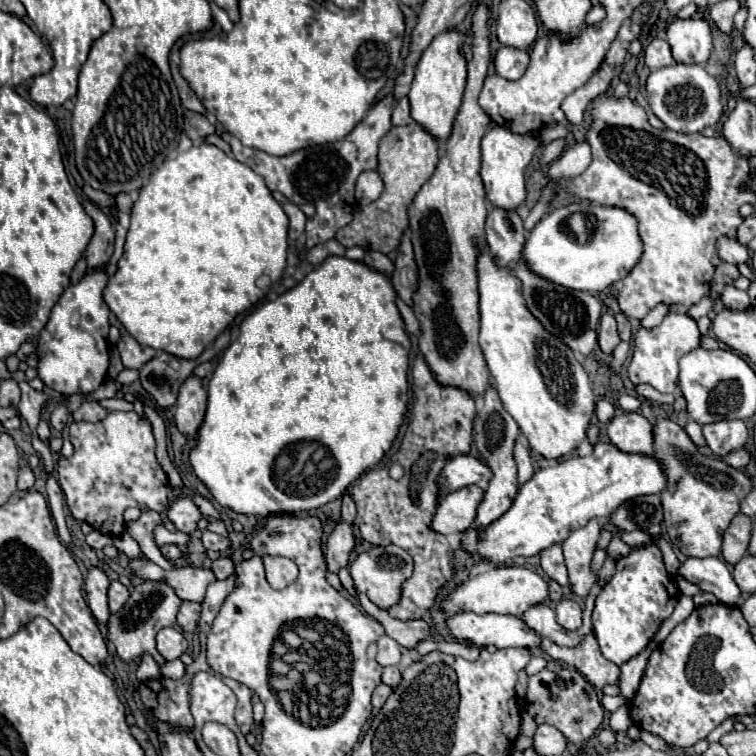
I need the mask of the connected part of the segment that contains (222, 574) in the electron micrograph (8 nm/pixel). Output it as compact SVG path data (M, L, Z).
M228 557L216 559L216 561L212 563L212 571L214 571L216 579L228 579L228 577L234 575L234 563L232 563L232 559L228 559Z

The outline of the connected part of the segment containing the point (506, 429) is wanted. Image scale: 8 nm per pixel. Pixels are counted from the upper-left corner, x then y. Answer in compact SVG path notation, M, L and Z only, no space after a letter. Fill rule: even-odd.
M490 383L486 393L480 397L478 411L476 411L476 417L474 417L474 443L480 451L480 459L492 471L492 479L488 481L484 497L478 505L478 517L474 521L474 527L482 527L482 523L492 523L494 519L498 519L498 515L502 515L502 511L506 511L506 507L510 507L510 503L514 501L514 495L518 493L516 461L514 461L514 455L512 455L518 435L520 435L520 429L518 429L516 421L512 419L510 413L504 411L500 397L498 397L494 385Z

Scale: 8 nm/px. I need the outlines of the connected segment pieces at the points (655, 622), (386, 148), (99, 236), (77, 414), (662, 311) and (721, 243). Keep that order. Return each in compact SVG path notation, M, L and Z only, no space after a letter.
M656 545L634 549L616 561L614 577L602 587L592 611L592 627L602 655L622 665L646 649L660 623L668 619L678 603L680 591L664 569L662 553Z
M410 123L406 127L392 127L380 141L378 151L378 173L384 181L382 195L366 207L354 211L354 219L336 233L336 239L344 247L362 247L366 251L380 251L390 255L398 249L400 235L408 229L406 223L406 207L410 199L418 193L418 189L430 179L434 167L438 163L438 141L428 135L418 123Z
M82 201L84 211L92 217L94 221L94 235L86 247L86 259L88 259L88 267L98 267L108 263L108 259L112 257L112 249L114 249L114 225L110 221L110 217L106 213L102 213L102 209L98 205L94 205L92 201Z
M88 401L88 403L82 403L82 405L72 413L72 417L74 417L74 421L90 421L90 423L96 423L96 421L104 419L106 413L108 413L108 411L106 411L104 407L100 407L96 401Z
M658 303L658 305L640 321L640 325L642 325L642 327L656 327L668 311L670 311L670 307L668 307L666 303Z
M720 237L718 239L718 257L722 261L728 263L746 263L748 261L748 249L740 249L742 245L736 239L728 239L728 237Z

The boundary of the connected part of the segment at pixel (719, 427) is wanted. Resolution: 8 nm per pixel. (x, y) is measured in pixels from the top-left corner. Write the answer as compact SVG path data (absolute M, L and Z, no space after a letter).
M722 421L702 427L708 447L718 455L726 457L732 451L744 449L748 441L748 429L744 421Z

